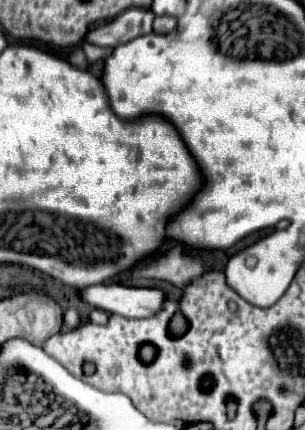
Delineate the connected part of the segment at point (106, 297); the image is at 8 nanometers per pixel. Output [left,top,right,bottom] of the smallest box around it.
[79,282,165,318]

